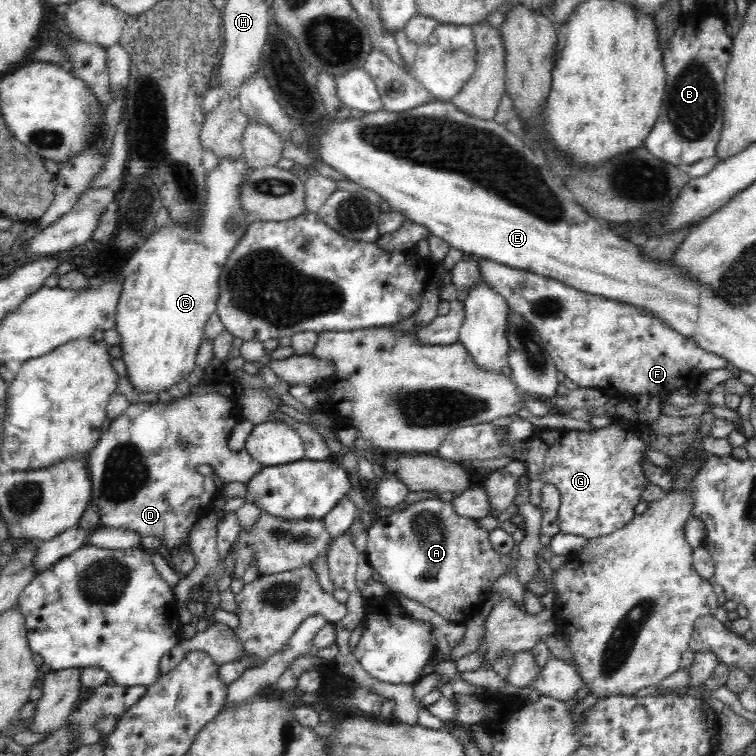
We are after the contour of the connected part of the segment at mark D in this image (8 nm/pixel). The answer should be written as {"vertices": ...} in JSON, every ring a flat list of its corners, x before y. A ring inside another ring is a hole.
{"vertices":[[214,392,188,394,182,398,174,398,168,404,157,399,131,400,126,411,111,422,108,431,101,434,89,454,93,496,88,505,98,508,98,527,132,529,140,537,153,536,164,539,166,542,156,551,161,551,166,556,186,547,190,540,190,530,203,517,202,512,208,512,211,508,219,488,214,483,214,477,202,476,197,472,197,467,211,466,223,483,242,482,247,487,250,480,264,468,245,448,240,452,233,452,226,445,234,427,241,420,239,402,234,400,234,396]]}

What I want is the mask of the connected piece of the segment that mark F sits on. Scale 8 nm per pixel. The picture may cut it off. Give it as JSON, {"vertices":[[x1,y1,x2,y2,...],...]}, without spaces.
{"vertices":[[478,259,478,269,480,269,480,277,484,277,509,301,511,310,521,314,534,326,558,370,564,372,566,377,581,388,598,388,602,392,614,390,622,398,626,398,626,402,630,402,630,398,633,402,634,396,648,396,646,422,650,424,656,418,661,419,660,404,668,404,668,398,672,392,680,388,694,388,705,372,726,368,725,357,706,352,691,338,682,336,662,320,656,319,650,311,619,303,617,300,591,295,559,280,510,268,488,259]]}

